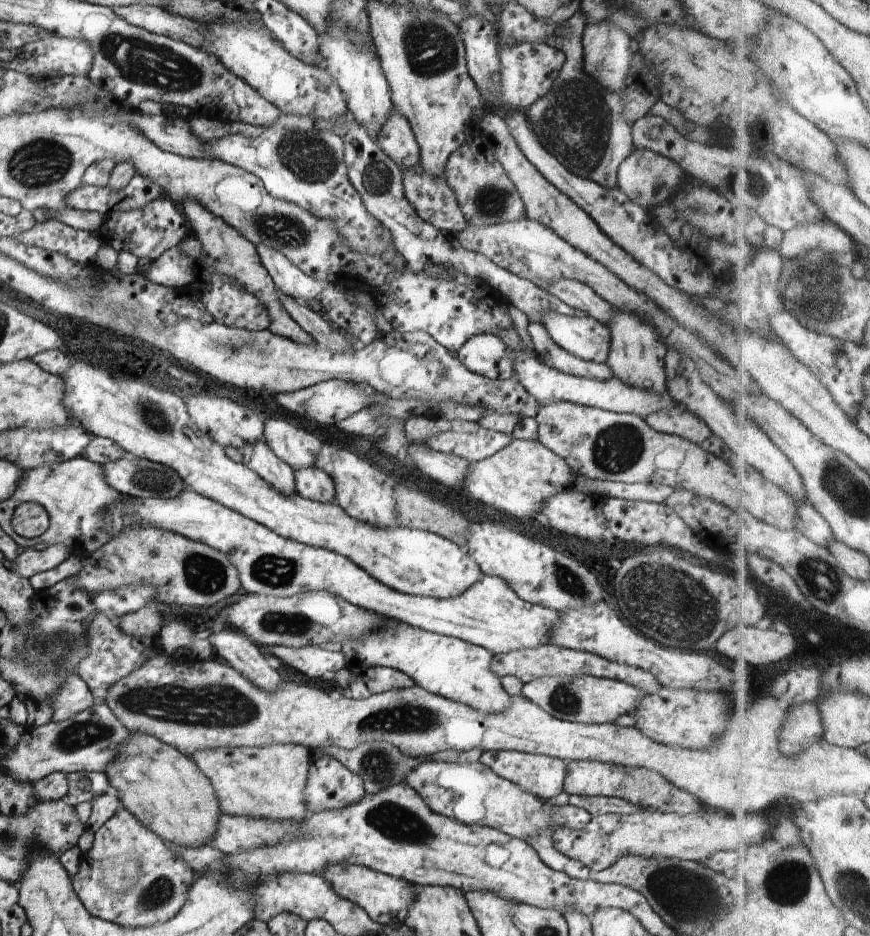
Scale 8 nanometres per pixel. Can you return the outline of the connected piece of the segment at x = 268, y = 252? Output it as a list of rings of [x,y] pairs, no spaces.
[[[261,244],[254,246],[259,262],[269,274],[278,293],[289,298],[295,298],[299,303],[305,304],[317,298],[325,286],[331,286],[329,280],[315,280],[303,274],[297,266],[293,266],[281,252],[273,248],[265,248]]]

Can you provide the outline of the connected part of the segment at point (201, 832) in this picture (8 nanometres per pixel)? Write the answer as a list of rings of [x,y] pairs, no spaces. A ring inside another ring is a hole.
[[[129,732],[103,774],[117,791],[121,808],[165,842],[181,846],[209,844],[221,813],[213,787],[191,758],[174,746],[147,733]]]

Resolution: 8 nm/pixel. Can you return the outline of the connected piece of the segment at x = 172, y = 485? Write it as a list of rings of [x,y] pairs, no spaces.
[[[120,458],[101,465],[103,480],[127,498],[175,498],[186,487],[175,470],[144,459]]]

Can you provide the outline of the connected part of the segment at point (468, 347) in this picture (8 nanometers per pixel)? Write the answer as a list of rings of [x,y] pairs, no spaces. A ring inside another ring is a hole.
[[[497,335],[469,336],[455,354],[462,366],[483,378],[510,379],[514,375],[512,363],[515,353]]]

